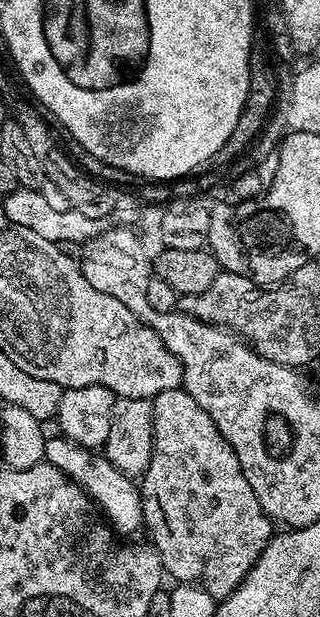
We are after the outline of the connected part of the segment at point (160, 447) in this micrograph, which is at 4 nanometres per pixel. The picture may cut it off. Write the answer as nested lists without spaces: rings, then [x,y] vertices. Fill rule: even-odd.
[[[182,387],[177,389],[165,389],[165,393],[155,396],[153,400],[153,421],[155,422],[155,452],[147,466],[147,472],[141,477],[141,494],[143,496],[143,527],[148,531],[149,542],[155,548],[155,552],[161,557],[163,570],[168,576],[171,575],[183,585],[194,585],[203,587],[216,601],[222,601],[228,595],[232,595],[236,589],[243,584],[243,578],[253,569],[255,562],[261,557],[267,542],[271,540],[273,534],[273,521],[261,509],[261,501],[257,501],[257,493],[253,493],[249,481],[245,481],[245,473],[237,461],[237,453],[225,441],[209,413],[193,401],[193,397]]]

